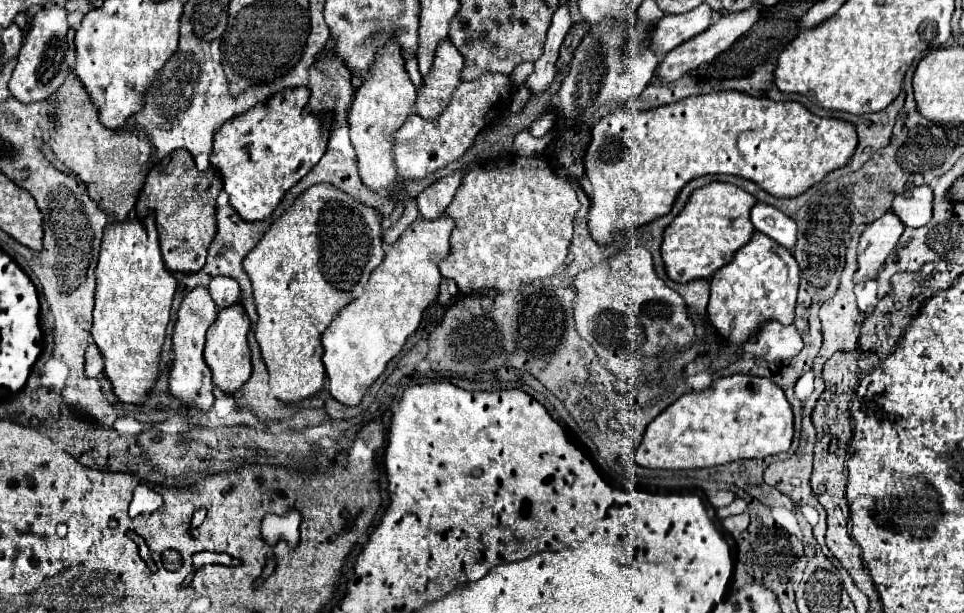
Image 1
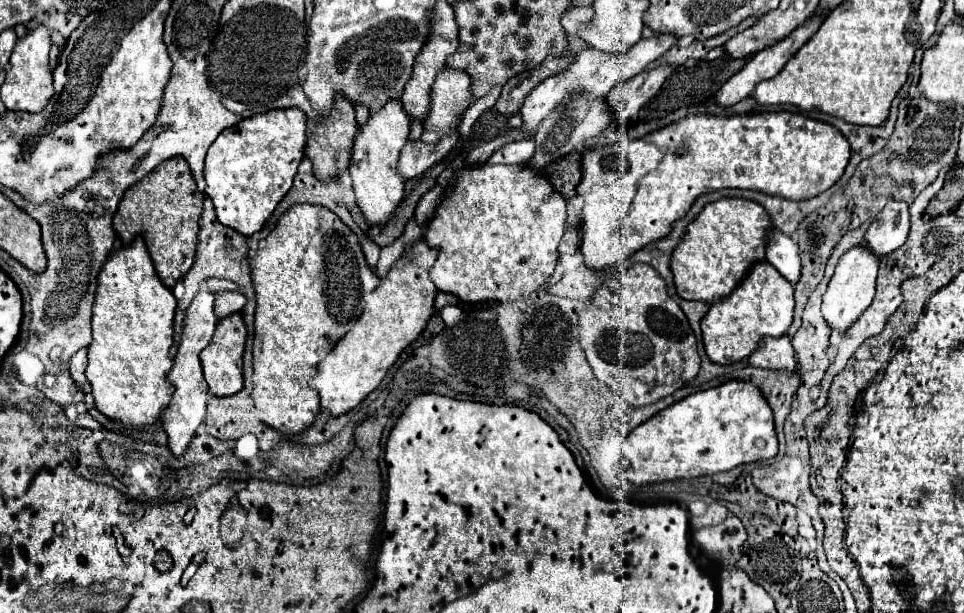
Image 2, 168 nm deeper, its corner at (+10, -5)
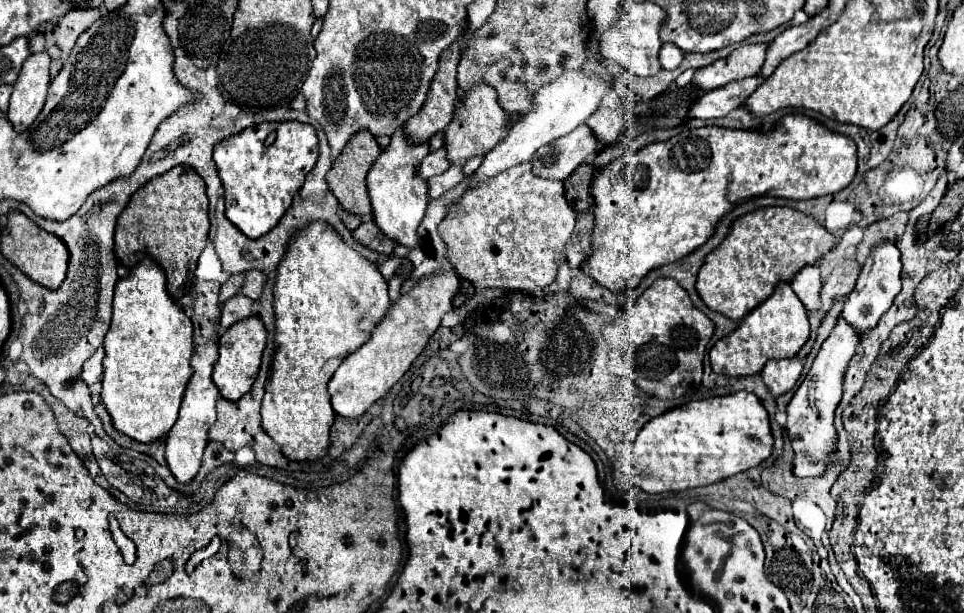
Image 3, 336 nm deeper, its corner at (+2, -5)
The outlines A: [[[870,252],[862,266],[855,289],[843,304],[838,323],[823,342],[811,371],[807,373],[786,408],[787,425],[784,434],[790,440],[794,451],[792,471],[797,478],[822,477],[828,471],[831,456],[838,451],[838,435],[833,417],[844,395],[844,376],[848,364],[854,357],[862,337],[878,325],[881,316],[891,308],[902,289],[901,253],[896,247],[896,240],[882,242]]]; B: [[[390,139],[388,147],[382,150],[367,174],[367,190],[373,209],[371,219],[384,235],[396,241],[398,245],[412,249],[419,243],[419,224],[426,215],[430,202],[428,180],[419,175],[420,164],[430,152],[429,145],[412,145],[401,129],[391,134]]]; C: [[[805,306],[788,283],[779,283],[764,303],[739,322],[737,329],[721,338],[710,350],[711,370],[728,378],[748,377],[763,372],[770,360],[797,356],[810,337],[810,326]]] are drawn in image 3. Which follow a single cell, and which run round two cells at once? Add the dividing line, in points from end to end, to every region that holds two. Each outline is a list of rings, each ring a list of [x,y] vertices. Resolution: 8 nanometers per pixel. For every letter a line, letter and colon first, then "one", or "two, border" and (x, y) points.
A: two, border (839, 317), (850, 326), (859, 340)
B: one
C: one

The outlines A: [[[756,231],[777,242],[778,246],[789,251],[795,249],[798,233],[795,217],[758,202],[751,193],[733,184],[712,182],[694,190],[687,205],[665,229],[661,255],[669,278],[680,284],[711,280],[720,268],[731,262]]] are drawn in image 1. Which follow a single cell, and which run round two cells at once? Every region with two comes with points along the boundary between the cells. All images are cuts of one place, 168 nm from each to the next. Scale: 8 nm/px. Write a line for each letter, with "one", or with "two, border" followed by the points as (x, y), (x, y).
A: two, border (758, 202), (750, 210), (749, 215), (752, 225), (756, 230)

